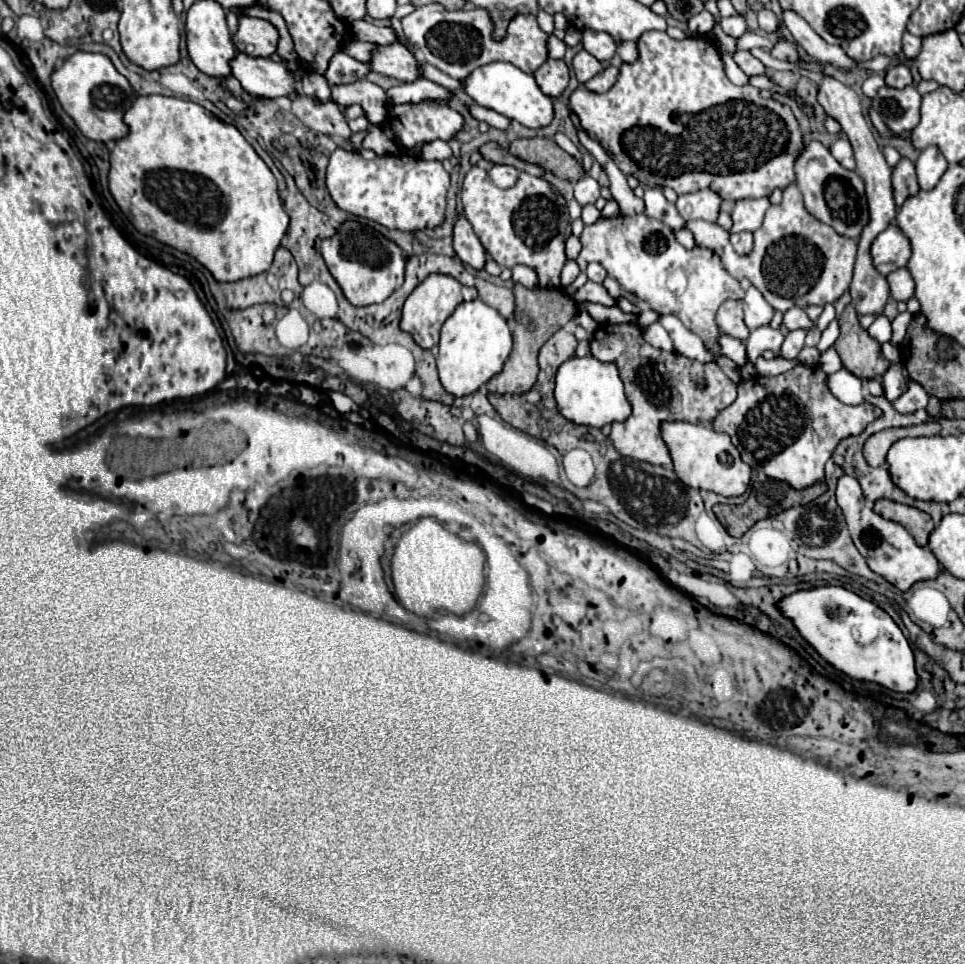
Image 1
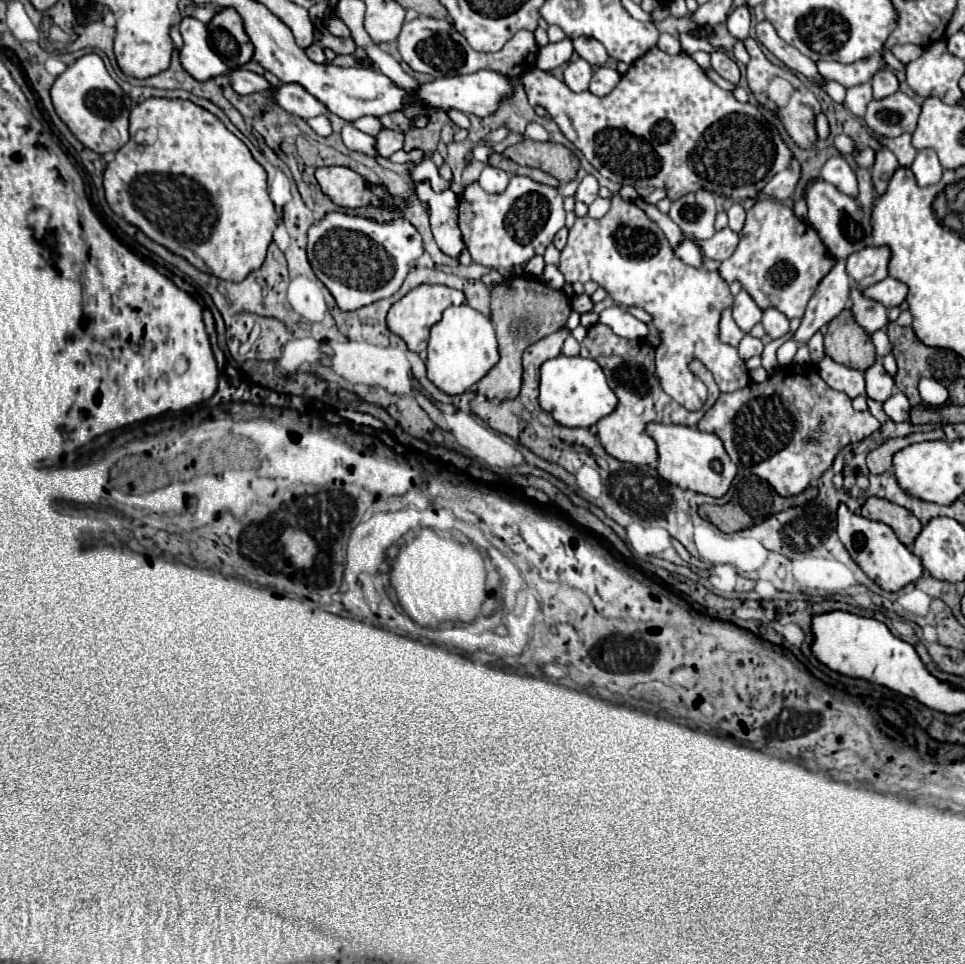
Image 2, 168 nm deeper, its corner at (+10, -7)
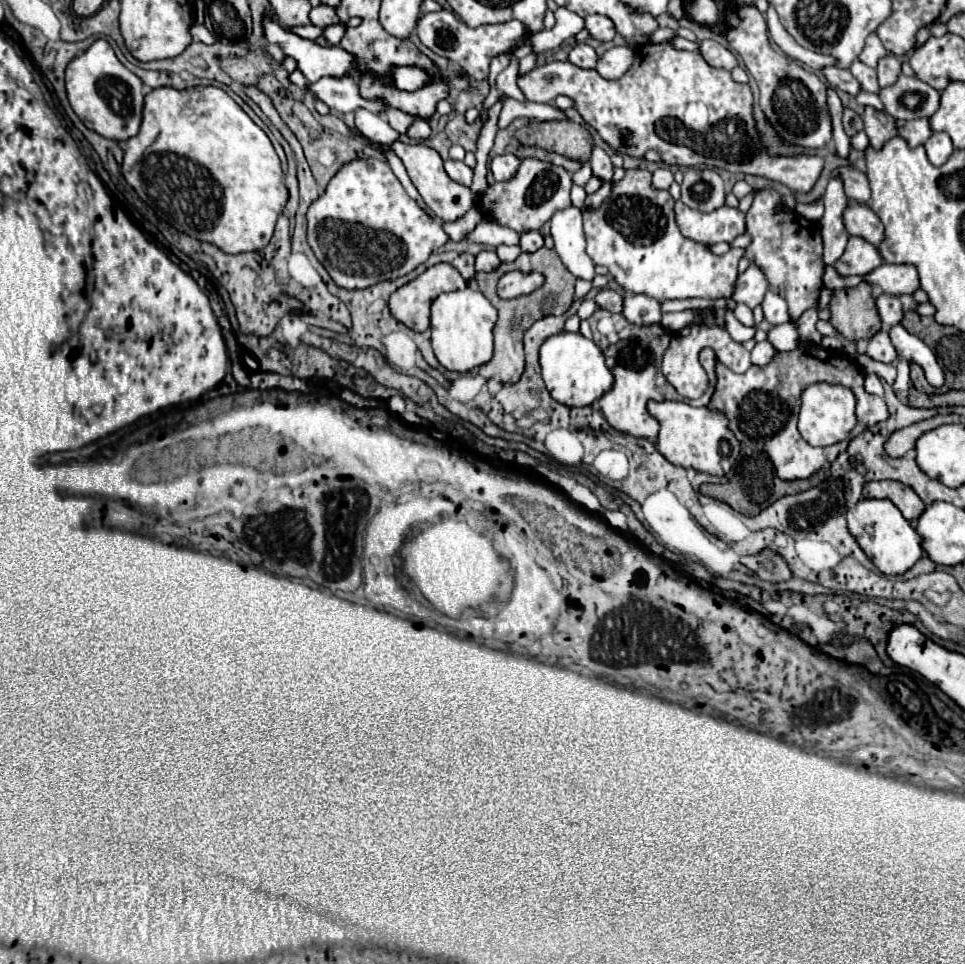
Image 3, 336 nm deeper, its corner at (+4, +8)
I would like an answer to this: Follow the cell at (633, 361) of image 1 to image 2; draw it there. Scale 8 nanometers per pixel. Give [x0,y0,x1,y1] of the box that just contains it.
[580,323,720,467]

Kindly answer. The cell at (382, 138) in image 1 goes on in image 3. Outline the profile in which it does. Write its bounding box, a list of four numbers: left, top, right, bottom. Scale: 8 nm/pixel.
[406,120,430,140]

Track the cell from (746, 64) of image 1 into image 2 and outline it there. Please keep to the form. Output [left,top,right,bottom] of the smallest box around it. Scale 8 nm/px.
[710,51,740,85]

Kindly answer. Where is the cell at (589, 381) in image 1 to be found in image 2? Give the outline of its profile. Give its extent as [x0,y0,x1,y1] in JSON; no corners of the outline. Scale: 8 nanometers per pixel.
[540,355,618,427]

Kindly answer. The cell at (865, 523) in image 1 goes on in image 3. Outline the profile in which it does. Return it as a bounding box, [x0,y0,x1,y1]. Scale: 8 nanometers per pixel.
[848,500,922,576]

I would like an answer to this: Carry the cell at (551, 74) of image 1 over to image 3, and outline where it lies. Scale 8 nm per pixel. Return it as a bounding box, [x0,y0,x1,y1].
[518,44,824,192]

